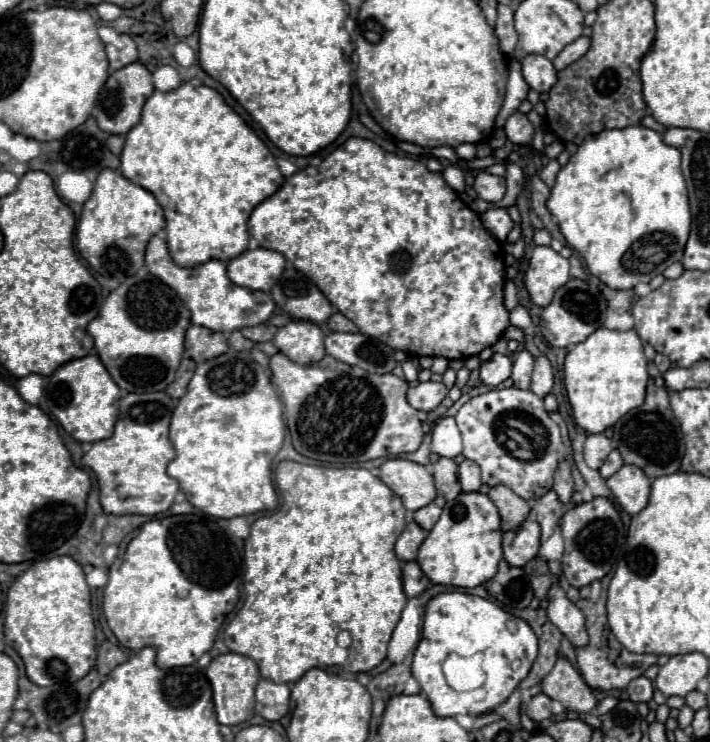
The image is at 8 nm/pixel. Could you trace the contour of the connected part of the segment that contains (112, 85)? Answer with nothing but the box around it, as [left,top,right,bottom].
[92,63,154,135]

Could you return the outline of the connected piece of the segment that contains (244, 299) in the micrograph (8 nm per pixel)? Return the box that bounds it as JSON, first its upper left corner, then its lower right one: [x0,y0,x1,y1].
[146,235,276,333]

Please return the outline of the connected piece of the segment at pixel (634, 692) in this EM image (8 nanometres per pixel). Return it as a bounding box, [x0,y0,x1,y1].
[628,675,654,703]

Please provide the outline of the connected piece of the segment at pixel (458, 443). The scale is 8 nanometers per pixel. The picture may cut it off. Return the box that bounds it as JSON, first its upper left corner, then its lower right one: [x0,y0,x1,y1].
[430,417,462,459]

